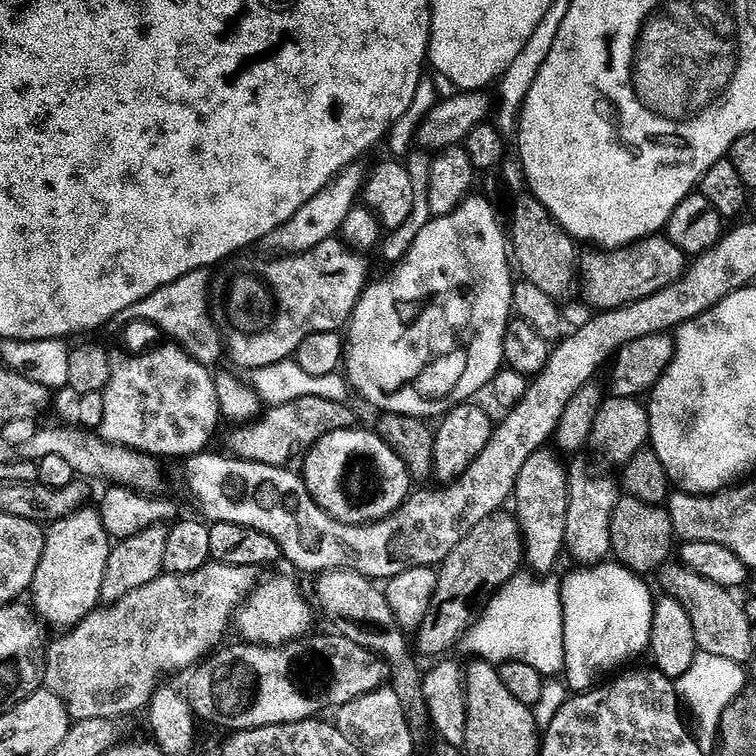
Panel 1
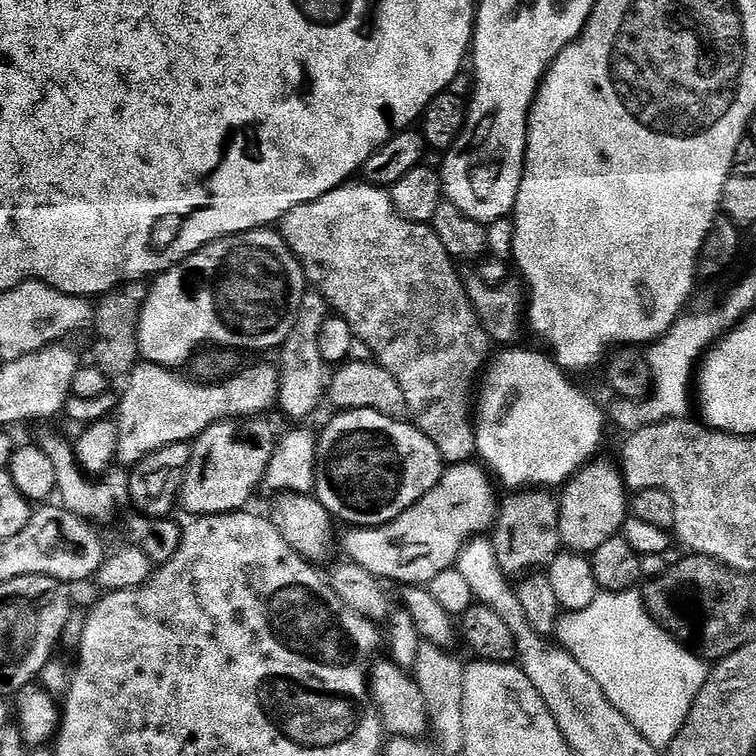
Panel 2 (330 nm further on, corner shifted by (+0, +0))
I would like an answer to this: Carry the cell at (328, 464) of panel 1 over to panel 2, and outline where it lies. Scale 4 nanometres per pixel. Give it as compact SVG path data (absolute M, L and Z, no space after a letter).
M374 410L337 411L335 415L336 417L334 417L324 429L319 429L318 432L316 487L314 491L316 499L322 502L322 506L333 521L341 520L342 523L348 524L344 526L351 526L352 528L380 528L384 524L391 522L391 520L398 518L406 510L410 510L410 506L417 504L419 500L437 484L440 477L443 476L446 465L444 461L440 459L438 446L434 446L434 442L430 442L430 438L426 438L426 434L422 434L418 431L415 424L405 422L404 420L395 420L386 414L378 414Z

